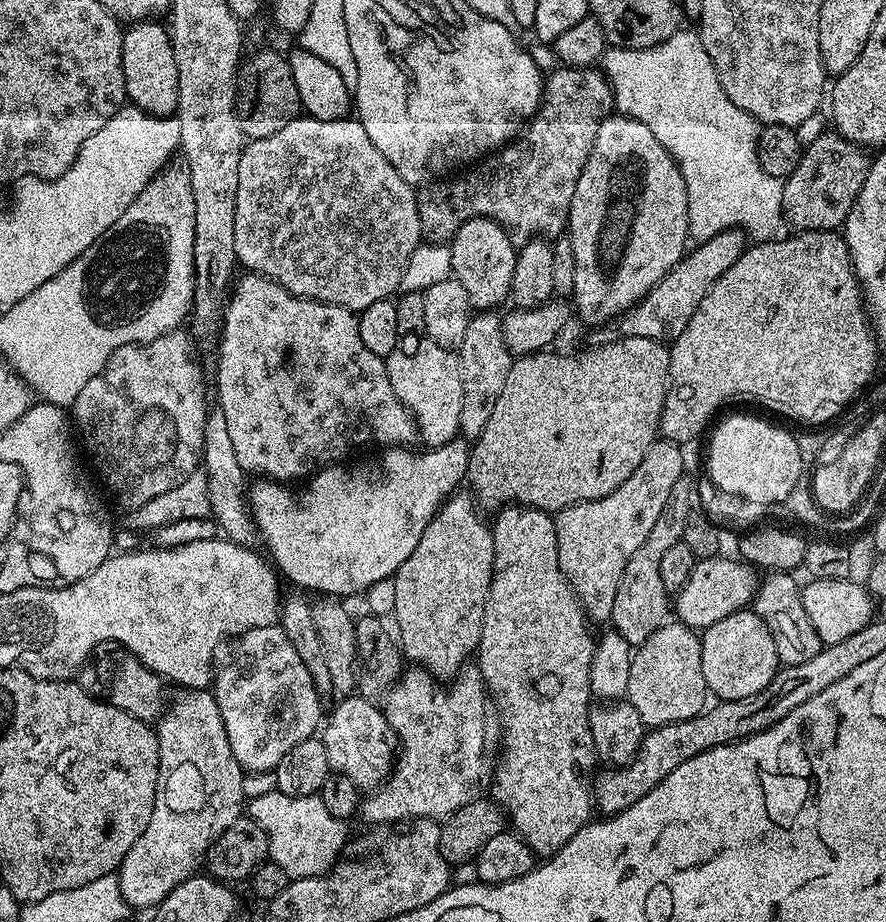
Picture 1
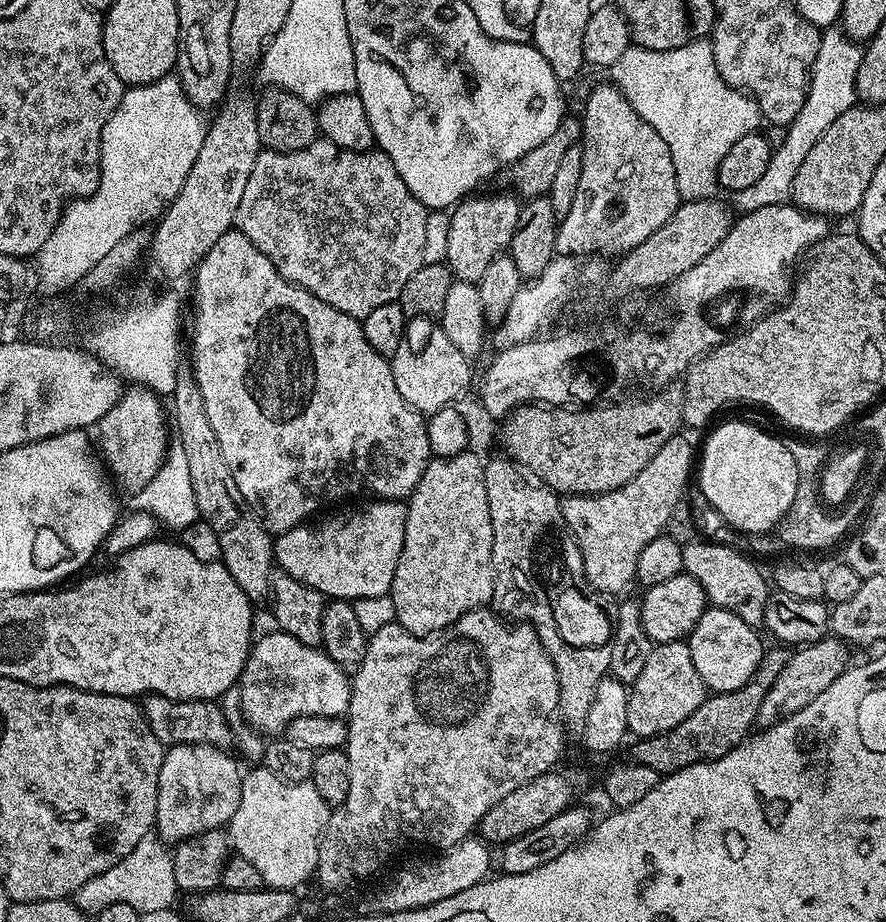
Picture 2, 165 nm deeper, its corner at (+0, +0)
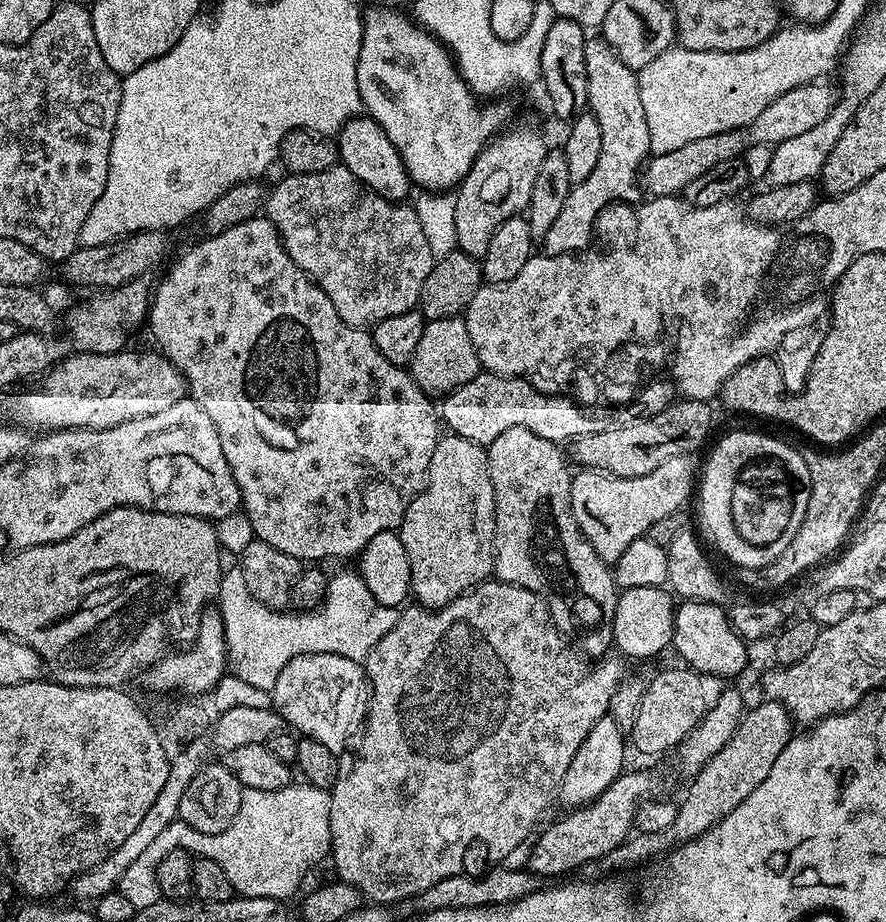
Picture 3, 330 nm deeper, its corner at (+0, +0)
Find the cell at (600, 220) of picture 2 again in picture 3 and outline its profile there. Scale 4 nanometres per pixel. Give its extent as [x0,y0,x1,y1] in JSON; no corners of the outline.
[542,38,650,256]

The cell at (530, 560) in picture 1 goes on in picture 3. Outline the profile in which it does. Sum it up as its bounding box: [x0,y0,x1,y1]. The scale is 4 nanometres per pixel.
[486,426,618,653]

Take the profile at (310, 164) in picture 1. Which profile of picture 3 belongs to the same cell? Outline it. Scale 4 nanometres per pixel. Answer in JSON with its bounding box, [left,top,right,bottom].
[263,166,434,330]

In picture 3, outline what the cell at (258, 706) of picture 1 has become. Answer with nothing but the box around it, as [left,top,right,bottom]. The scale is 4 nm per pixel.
[271,654,370,754]

